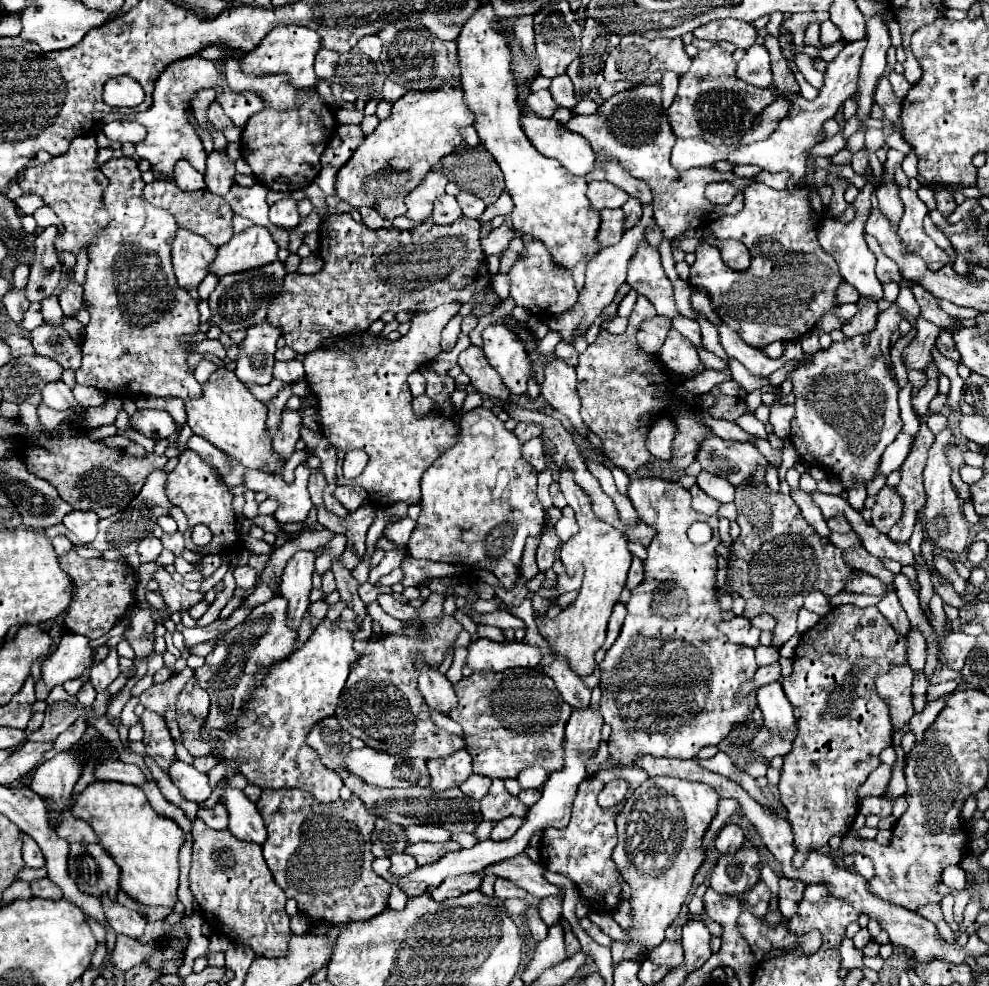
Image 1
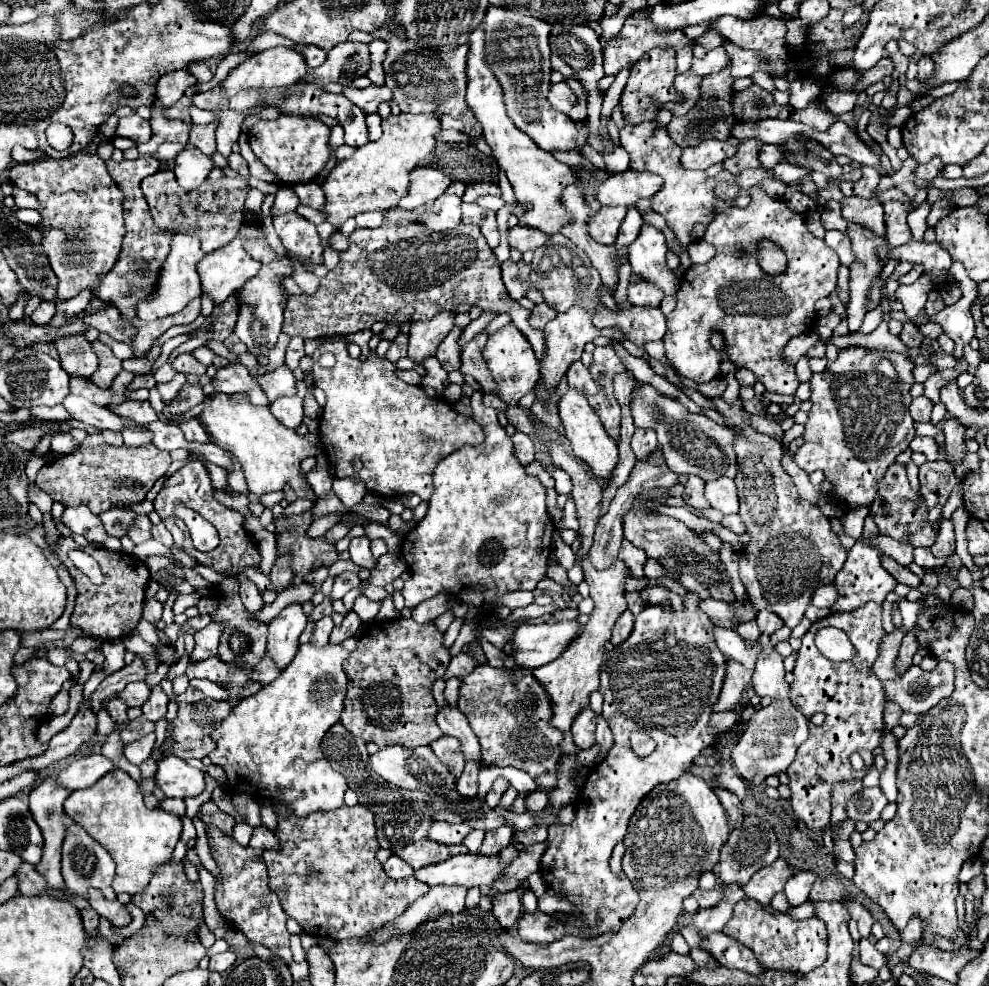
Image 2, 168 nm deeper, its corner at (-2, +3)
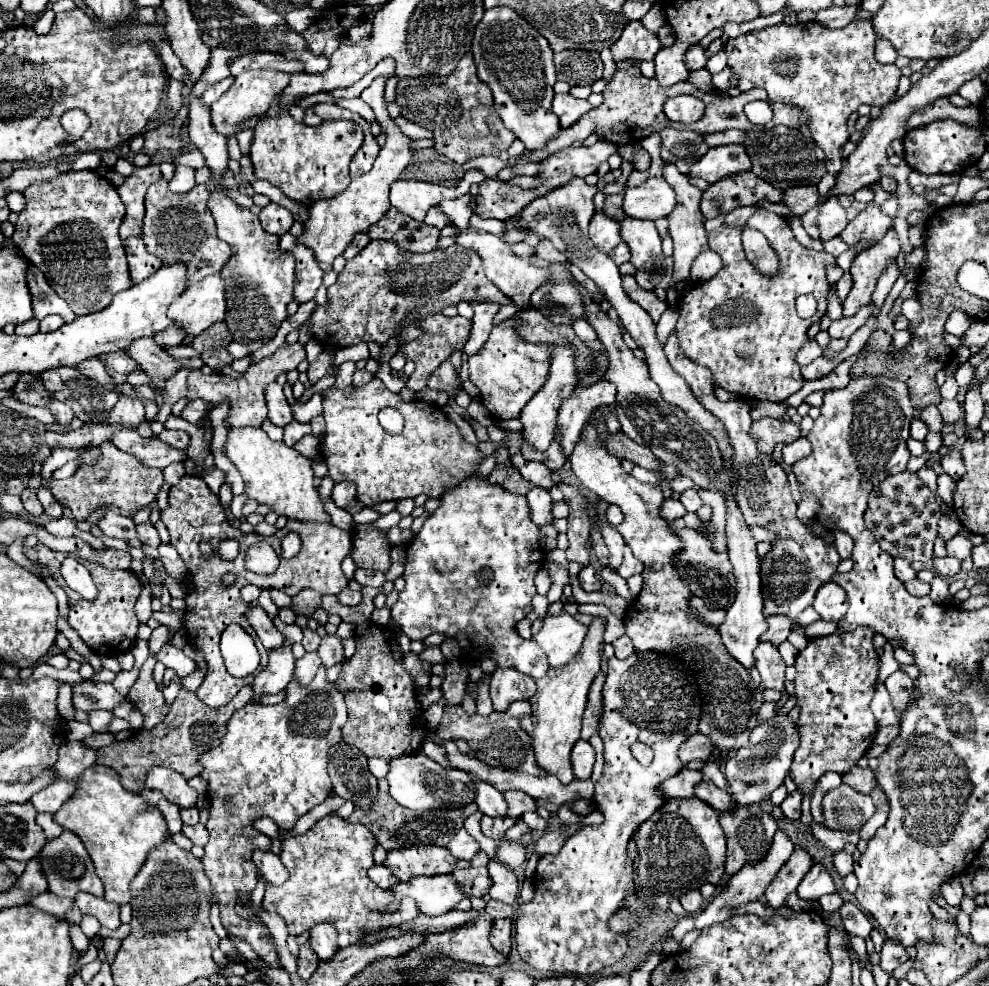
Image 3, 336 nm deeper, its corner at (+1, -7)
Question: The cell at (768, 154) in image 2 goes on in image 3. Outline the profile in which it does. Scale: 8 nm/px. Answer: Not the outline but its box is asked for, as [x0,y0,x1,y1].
[690,146,752,184]

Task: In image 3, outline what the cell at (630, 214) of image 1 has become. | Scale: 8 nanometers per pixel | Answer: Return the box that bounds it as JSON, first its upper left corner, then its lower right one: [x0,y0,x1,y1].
[610,242,630,266]

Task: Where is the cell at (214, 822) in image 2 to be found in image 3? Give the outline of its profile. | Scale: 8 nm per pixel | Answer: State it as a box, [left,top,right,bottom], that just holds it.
[200,664,346,966]

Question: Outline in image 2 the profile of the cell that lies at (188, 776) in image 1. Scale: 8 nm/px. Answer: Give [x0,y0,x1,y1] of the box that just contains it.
[155,756,205,798]

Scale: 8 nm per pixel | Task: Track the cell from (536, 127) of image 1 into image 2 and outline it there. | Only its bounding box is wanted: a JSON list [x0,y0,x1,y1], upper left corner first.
[481,6,579,150]

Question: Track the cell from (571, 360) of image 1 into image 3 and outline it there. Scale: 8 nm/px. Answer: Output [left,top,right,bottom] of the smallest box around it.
[558,380,616,456]

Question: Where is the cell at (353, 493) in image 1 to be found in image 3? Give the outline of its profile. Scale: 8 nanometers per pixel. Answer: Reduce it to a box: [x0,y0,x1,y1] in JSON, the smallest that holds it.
[332,482,356,508]

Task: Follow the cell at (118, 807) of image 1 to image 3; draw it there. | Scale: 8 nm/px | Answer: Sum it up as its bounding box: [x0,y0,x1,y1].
[54,766,168,904]

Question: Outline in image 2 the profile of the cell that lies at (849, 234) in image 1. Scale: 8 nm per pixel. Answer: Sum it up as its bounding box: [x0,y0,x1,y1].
[825,230,855,266]

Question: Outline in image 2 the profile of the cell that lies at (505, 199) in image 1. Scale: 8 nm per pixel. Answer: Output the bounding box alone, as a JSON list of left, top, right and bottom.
[461,204,481,224]

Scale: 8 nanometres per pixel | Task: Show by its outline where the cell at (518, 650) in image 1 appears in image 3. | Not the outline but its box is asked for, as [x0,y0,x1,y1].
[532,612,586,668]

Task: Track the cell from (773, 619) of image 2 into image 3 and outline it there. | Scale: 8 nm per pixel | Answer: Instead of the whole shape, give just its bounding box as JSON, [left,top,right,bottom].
[760,616,792,646]

